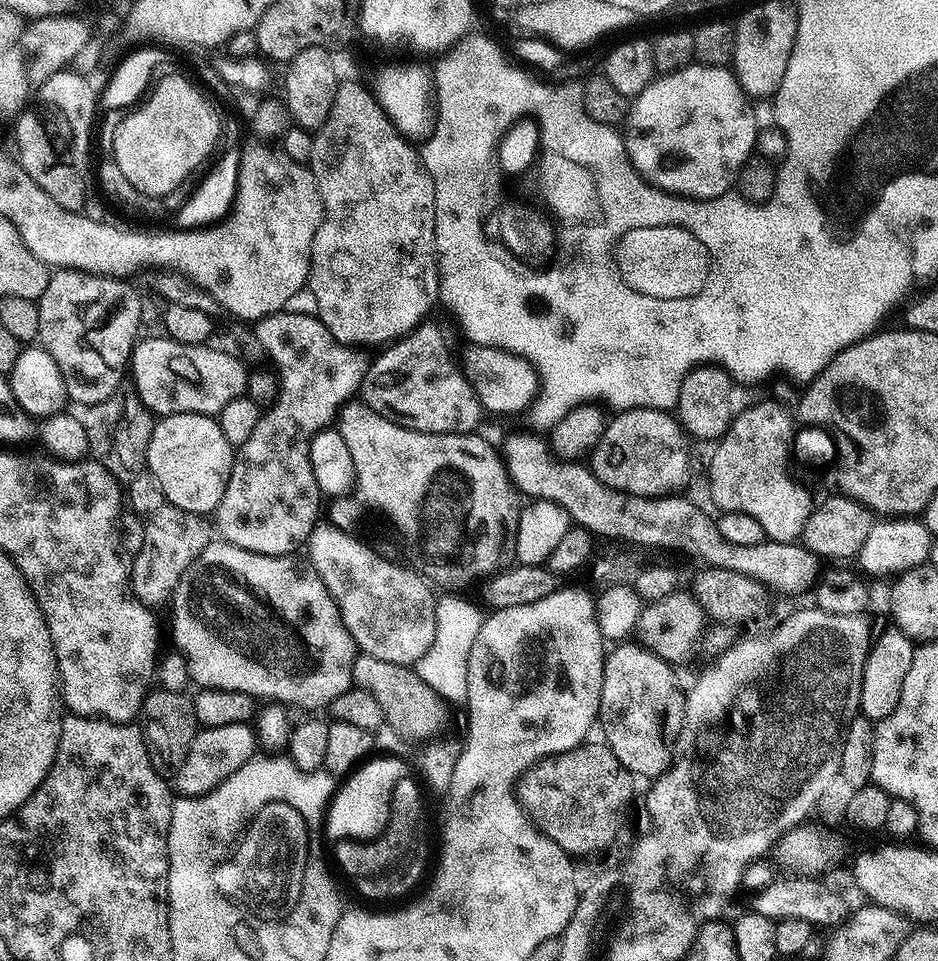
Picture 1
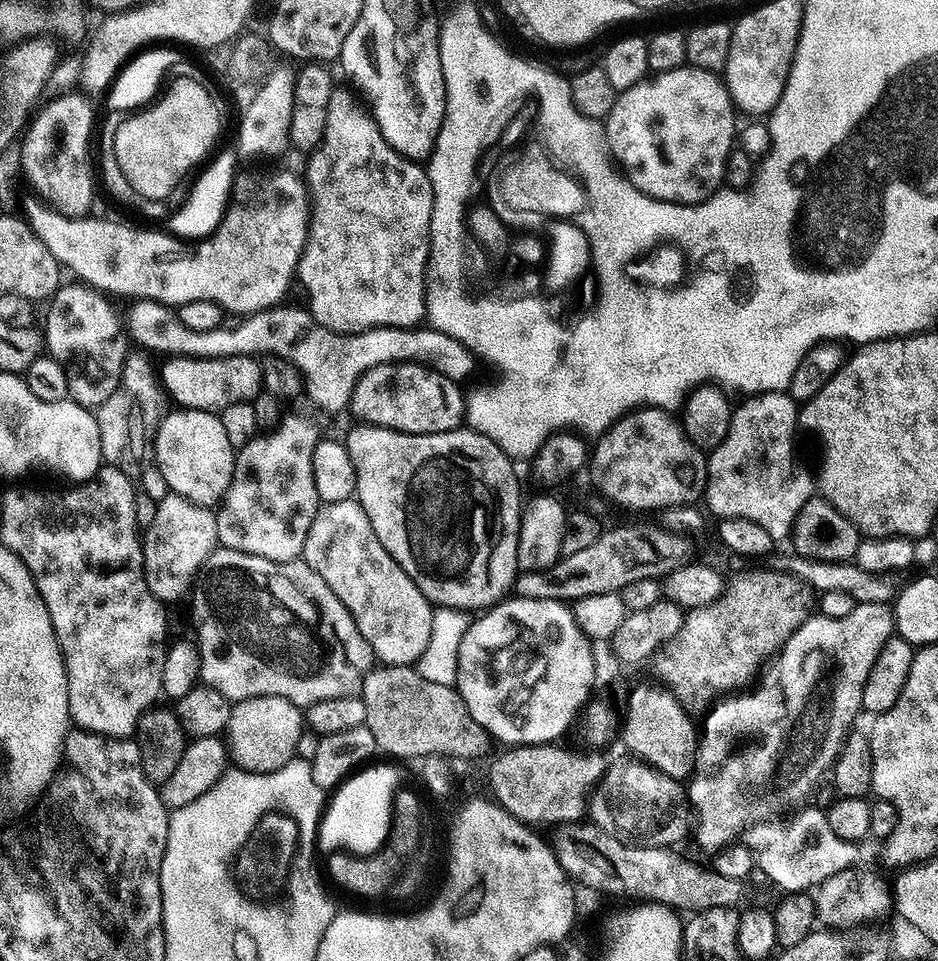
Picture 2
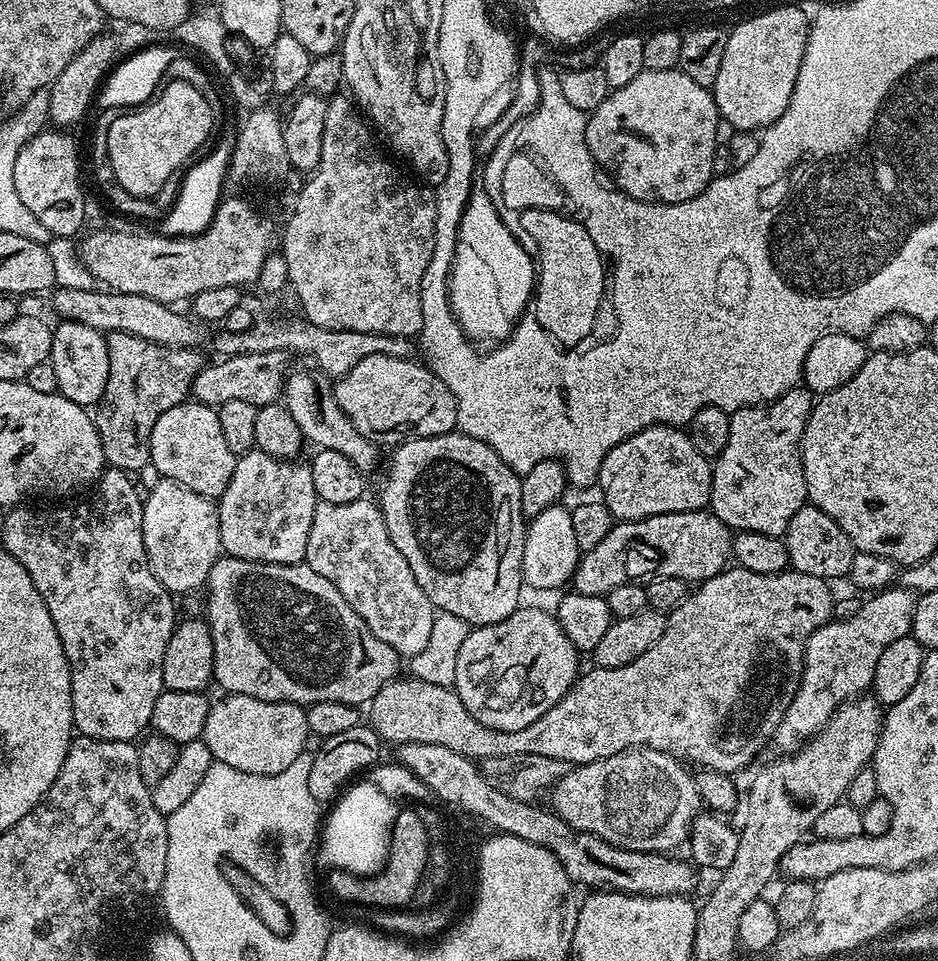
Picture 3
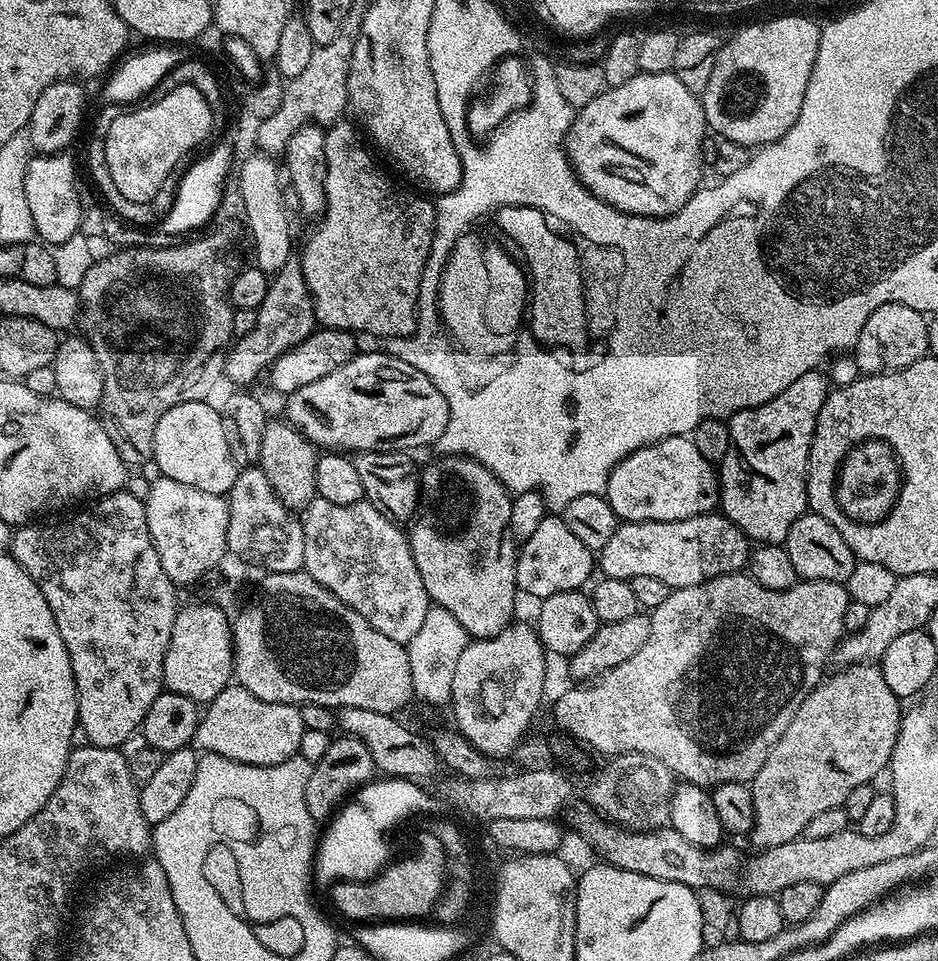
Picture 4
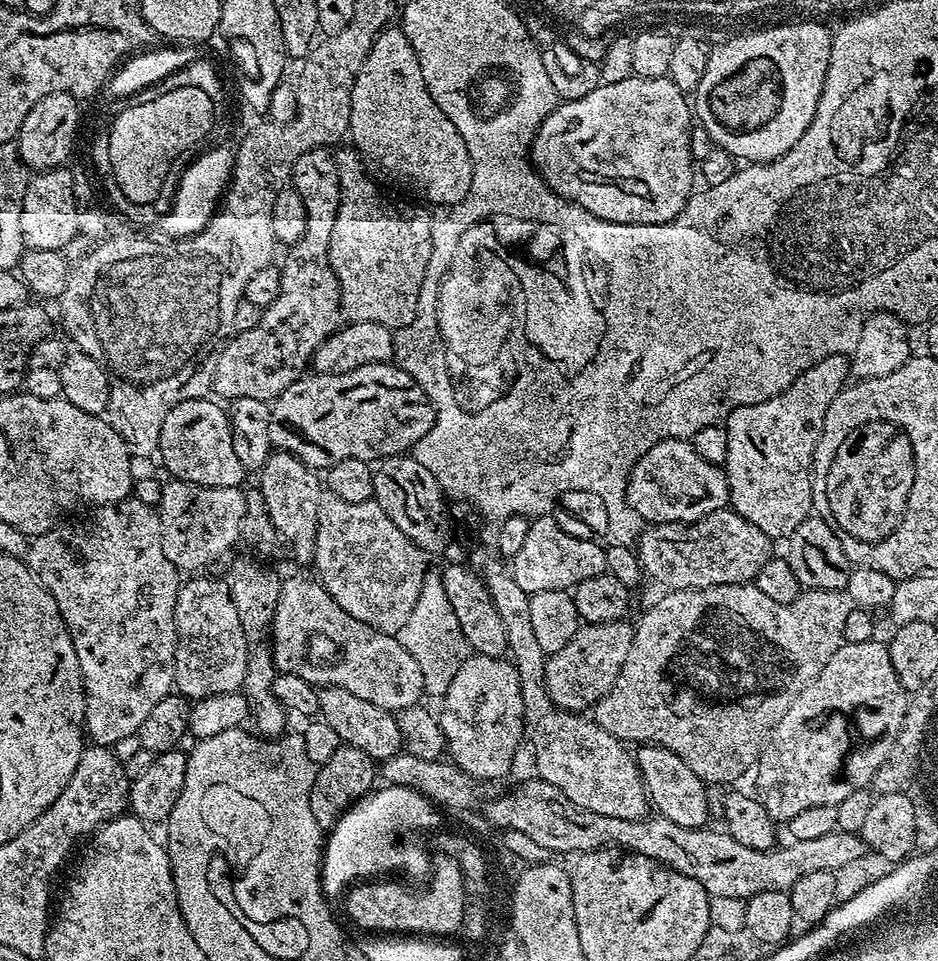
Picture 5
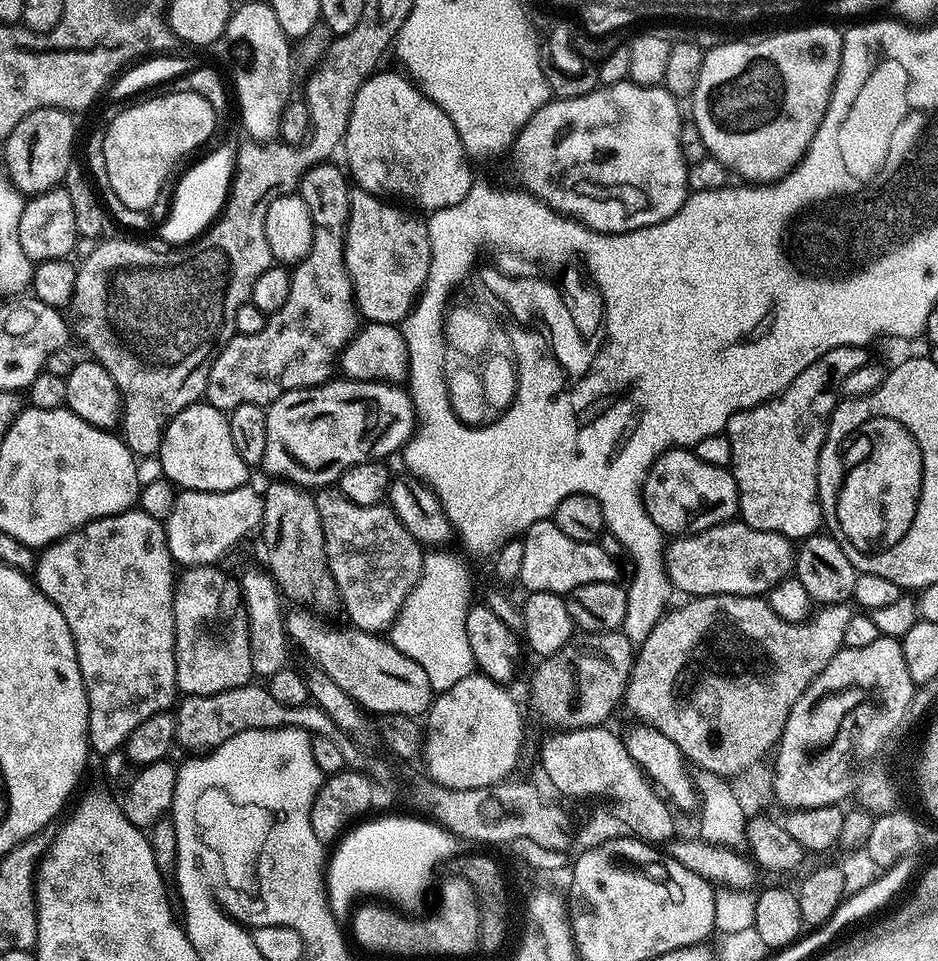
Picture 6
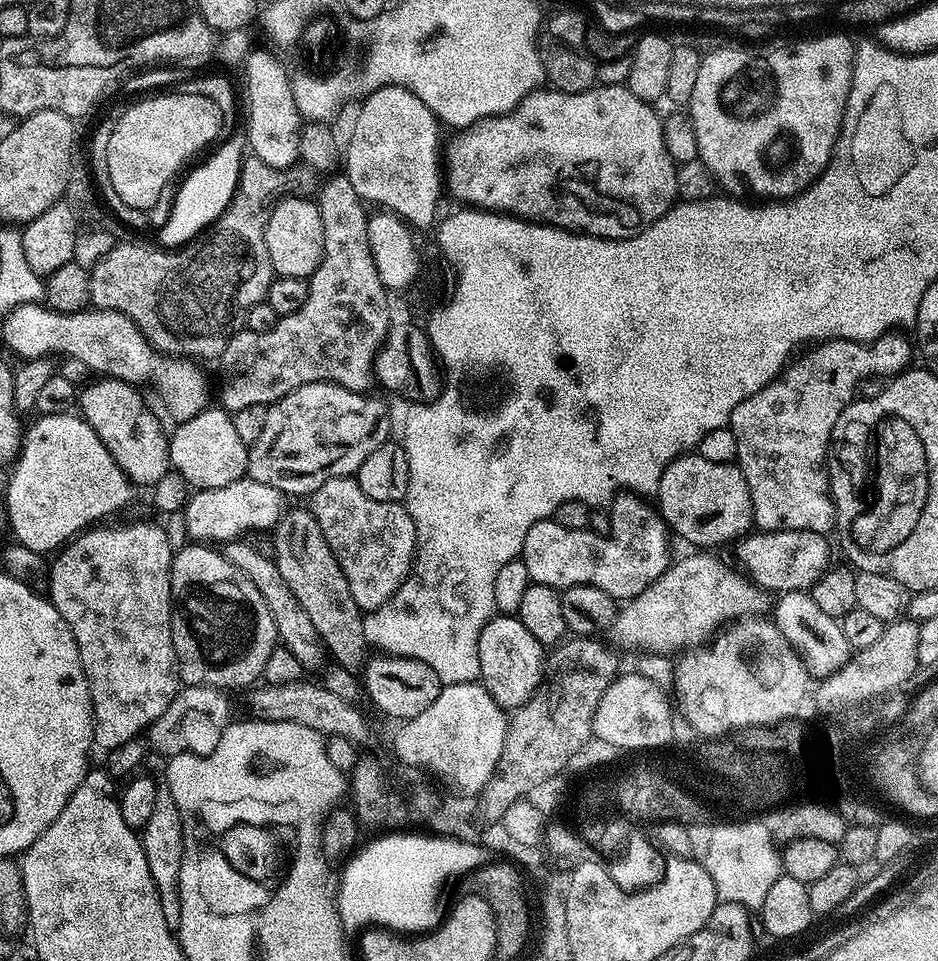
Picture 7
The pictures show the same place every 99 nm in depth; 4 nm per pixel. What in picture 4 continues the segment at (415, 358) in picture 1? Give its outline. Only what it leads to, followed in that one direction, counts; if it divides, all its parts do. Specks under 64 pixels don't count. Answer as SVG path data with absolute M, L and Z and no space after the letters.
M387 350L363 352L361 351L359 354L353 356L350 362L346 362L346 366L338 366L338 370L334 370L334 374L326 374L326 378L318 378L318 382L310 382L310 386L302 386L302 390L291 393L287 397L288 413L286 413L286 419L288 423L293 424L311 444L316 445L317 449L331 450L341 454L402 452L413 450L412 448L424 448L427 444L428 447L435 445L436 440L442 438L442 430L446 430L446 422L448 421L446 398L442 398L438 386L434 386L434 382L430 382L430 378L426 378L426 374L422 374L422 370L414 370L414 366L410 366L410 362L402 362L402 358L394 358Z

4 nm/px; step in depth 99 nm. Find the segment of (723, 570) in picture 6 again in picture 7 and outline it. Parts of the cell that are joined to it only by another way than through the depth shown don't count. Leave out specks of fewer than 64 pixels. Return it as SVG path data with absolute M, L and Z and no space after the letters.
M810 530L753 531L735 545L739 571L764 592L803 592L811 589L829 565L828 539L825 533Z

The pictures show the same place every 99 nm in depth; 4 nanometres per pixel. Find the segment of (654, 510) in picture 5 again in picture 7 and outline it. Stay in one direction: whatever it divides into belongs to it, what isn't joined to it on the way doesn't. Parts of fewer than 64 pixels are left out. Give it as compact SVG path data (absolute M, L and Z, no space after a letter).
M698 454L679 456L666 466L654 499L658 515L665 525L675 535L677 532L682 539L697 544L695 547L700 550L712 550L715 544L731 545L754 524L750 486L746 486L746 478L735 463L706 462L706 458Z

